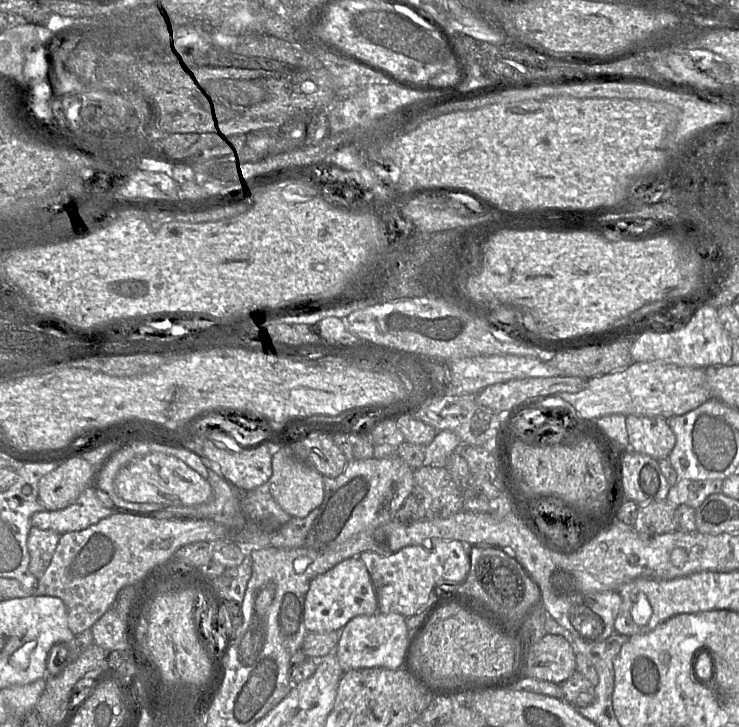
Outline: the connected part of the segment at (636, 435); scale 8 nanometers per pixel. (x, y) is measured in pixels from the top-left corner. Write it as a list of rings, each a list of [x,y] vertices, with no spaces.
[[[626,416],[630,448],[636,452],[660,460],[669,457],[676,437],[663,416]]]

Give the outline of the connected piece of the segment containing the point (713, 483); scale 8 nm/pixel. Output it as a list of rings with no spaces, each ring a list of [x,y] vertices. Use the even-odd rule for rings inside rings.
[[[680,479],[670,487],[667,500],[676,506],[685,504],[697,509],[707,497],[721,493],[722,485],[722,480]]]

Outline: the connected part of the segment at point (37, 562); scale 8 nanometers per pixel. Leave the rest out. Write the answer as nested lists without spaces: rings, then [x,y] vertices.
[[[37,527],[30,529],[27,546],[30,555],[29,572],[40,579],[48,567],[61,535]]]

